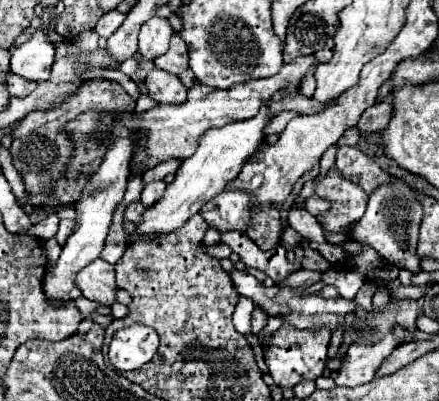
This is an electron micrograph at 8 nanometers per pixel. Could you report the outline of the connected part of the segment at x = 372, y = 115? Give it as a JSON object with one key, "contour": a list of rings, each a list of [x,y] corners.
{"contour":[[[376,102],[372,108],[368,108],[360,122],[356,124],[364,132],[382,132],[384,126],[392,118],[392,104],[390,102]]]}

